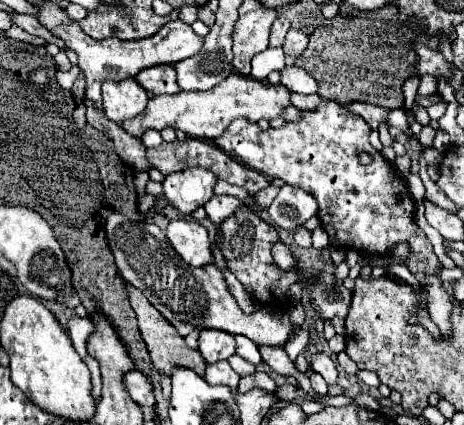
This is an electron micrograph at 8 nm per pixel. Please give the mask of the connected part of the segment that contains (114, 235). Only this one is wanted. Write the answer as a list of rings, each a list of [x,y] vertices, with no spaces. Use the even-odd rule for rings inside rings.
[[[111,213],[105,221],[105,235],[123,279],[147,293],[155,309],[179,331],[179,335],[185,337],[195,329],[223,329],[232,335],[245,335],[257,345],[277,347],[285,345],[285,341],[293,333],[293,323],[289,321],[287,311],[277,313],[263,307],[251,315],[243,313],[233,295],[229,293],[223,273],[213,263],[205,267],[189,267],[173,251],[171,243],[157,225],[145,221],[131,221],[125,215]]]

